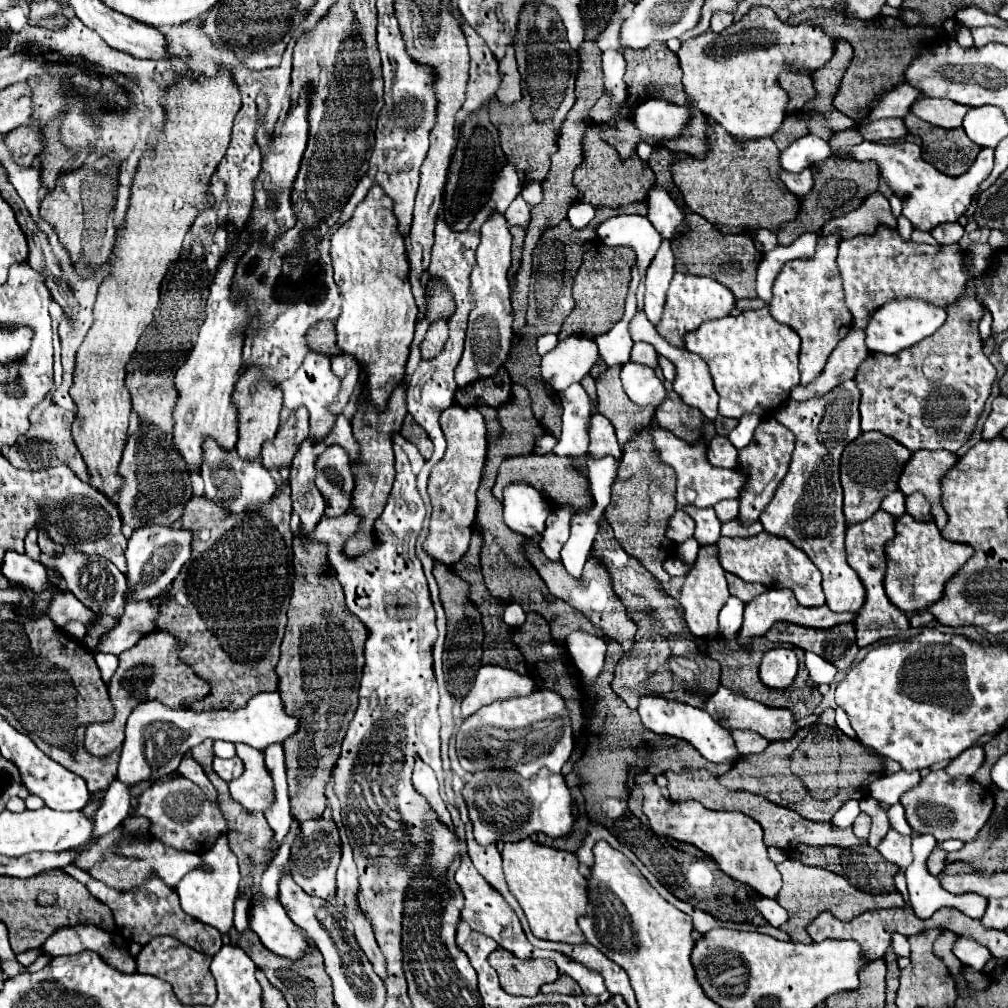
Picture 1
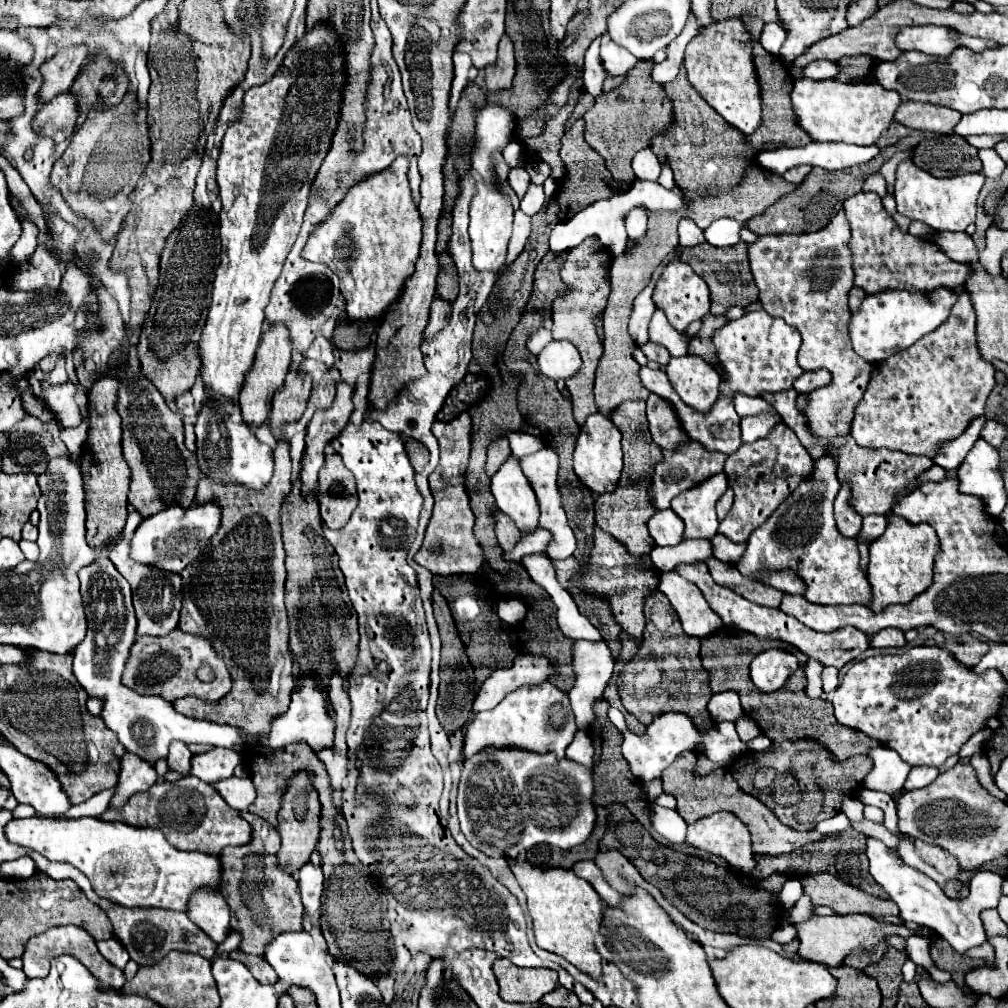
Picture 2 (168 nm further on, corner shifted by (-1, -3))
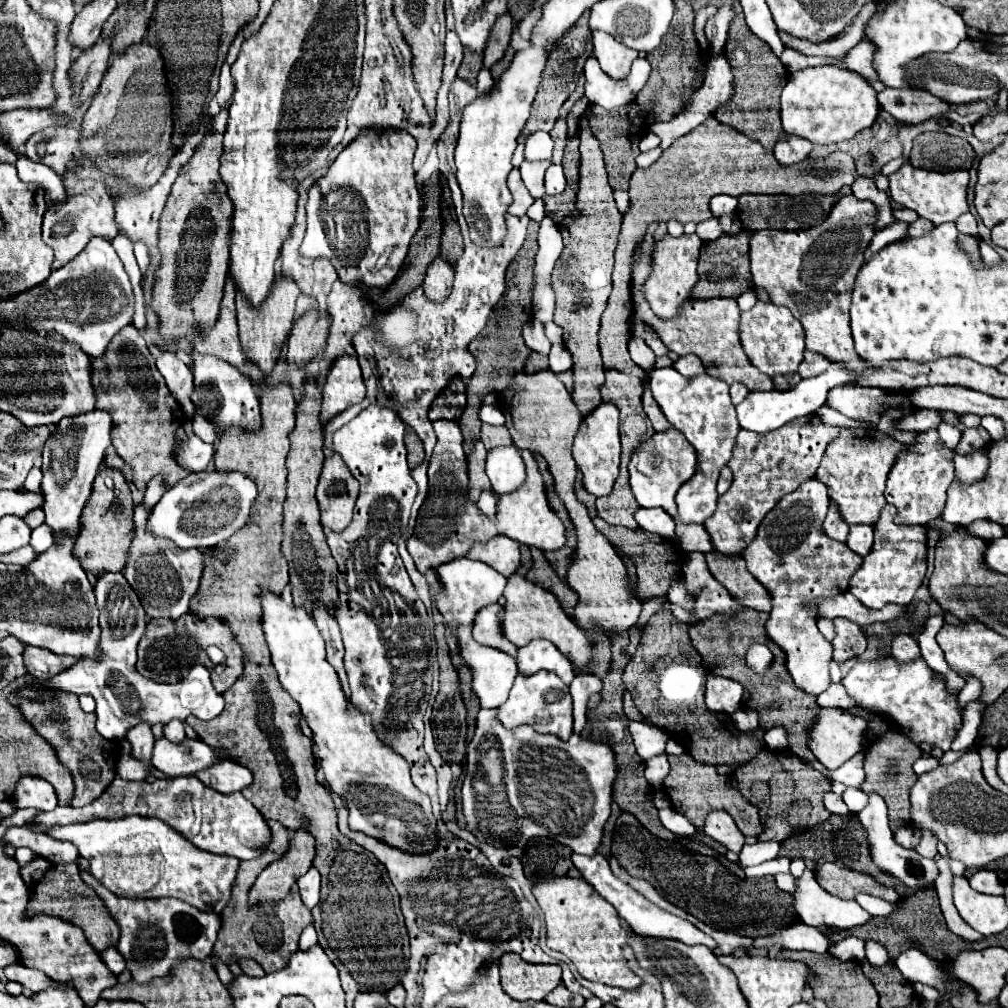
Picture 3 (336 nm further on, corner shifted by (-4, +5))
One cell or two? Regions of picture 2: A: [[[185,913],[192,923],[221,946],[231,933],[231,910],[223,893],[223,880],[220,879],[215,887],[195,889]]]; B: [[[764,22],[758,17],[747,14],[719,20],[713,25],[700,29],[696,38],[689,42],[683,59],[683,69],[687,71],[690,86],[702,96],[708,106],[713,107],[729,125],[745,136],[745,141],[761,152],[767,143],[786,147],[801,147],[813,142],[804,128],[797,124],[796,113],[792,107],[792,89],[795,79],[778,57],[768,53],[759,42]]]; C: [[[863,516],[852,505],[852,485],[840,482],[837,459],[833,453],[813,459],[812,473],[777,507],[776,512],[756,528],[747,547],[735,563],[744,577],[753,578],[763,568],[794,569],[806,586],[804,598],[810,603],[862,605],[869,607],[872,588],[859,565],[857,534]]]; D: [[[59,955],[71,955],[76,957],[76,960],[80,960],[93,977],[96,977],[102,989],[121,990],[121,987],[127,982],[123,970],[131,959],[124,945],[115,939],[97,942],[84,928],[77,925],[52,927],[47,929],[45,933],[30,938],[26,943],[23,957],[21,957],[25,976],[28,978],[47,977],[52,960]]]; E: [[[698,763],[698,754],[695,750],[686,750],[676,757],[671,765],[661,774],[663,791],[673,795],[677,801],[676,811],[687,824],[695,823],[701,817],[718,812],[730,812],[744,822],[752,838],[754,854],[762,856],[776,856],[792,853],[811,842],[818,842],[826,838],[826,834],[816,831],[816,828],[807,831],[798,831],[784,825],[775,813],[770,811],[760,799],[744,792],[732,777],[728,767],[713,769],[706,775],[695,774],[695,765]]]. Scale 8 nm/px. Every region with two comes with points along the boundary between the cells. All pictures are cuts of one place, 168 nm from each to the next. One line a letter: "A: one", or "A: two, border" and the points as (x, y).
A: one
B: two, border (740, 16), (746, 23), (752, 39), (753, 61), (762, 100), (761, 124), (745, 136)
C: two, border (842, 483), (833, 500), (835, 525), (842, 535), (856, 538)
D: two, border (97, 942), (97, 950), (110, 963), (122, 970)
E: one

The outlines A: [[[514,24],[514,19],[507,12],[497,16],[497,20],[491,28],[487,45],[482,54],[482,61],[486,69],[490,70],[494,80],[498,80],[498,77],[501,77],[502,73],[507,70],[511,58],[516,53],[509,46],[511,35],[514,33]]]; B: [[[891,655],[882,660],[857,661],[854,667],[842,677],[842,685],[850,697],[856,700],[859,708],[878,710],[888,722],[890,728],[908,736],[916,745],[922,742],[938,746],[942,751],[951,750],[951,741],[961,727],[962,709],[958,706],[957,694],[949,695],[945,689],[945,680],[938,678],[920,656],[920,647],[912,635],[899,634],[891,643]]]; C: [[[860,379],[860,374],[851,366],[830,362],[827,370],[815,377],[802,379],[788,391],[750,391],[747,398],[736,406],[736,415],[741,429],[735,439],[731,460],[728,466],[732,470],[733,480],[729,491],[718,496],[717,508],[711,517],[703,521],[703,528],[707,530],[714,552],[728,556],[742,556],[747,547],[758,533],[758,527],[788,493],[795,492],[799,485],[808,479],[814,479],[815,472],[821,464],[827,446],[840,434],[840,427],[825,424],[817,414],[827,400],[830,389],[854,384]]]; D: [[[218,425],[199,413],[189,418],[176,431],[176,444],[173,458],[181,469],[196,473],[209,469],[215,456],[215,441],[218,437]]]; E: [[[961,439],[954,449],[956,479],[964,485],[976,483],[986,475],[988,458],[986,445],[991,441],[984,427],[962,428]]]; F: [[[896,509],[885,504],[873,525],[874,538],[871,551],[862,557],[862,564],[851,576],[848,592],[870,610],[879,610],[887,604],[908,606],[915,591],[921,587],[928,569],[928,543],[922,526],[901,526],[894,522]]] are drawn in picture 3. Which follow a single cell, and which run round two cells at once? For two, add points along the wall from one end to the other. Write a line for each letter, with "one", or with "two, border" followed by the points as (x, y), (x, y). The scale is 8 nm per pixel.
A: two, border (509, 49), (500, 58), (490, 69)
B: two, border (889, 656), (897, 661), (909, 661), (920, 656)
C: two, border (816, 412), (789, 420), (769, 432), (761, 433), (741, 429)
D: two, border (189, 418), (193, 431), (203, 441), (212, 445)
E: two, border (984, 448), (978, 448), (967, 454), (956, 454)
F: one

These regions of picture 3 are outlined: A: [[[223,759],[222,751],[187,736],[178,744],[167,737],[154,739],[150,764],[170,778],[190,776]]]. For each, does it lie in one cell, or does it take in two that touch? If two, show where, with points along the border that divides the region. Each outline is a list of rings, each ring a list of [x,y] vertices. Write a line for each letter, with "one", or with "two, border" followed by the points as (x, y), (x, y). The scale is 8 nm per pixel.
A: one

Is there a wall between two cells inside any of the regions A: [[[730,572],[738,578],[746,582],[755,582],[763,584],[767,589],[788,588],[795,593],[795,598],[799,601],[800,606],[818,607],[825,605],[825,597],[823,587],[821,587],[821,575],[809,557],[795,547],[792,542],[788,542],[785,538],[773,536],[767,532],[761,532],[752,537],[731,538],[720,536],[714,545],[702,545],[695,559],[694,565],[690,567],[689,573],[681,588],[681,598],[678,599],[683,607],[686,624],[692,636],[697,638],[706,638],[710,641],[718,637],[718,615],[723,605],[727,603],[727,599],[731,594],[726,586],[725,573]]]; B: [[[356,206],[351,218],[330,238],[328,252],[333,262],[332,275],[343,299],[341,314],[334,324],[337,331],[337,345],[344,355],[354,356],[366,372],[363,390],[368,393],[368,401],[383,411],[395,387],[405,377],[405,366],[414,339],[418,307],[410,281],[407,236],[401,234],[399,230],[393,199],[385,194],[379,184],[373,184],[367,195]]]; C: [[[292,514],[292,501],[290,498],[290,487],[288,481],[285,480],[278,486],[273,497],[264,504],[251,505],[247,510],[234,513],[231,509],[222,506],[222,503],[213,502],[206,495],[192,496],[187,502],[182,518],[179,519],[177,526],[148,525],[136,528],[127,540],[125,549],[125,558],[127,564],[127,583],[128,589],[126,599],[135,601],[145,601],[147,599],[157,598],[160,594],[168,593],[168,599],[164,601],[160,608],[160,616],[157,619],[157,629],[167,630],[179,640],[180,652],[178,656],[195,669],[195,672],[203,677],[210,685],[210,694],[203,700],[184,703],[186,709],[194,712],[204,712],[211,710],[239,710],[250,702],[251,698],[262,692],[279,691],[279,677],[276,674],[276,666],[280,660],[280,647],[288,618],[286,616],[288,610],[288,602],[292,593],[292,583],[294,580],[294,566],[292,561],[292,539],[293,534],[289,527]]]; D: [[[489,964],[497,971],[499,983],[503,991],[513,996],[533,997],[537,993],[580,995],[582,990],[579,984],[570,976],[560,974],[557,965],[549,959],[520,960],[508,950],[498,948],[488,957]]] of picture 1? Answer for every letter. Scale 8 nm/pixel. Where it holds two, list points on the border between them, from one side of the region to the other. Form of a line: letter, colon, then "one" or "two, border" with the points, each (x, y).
A: two, border (714, 544), (715, 557), (719, 565), (726, 571)
B: one
C: two, border (177, 526), (186, 526), (192, 531), (191, 551), (190, 556), (167, 591)
D: two, border (560, 974), (553, 981), (546, 983), (539, 990), (540, 992)

